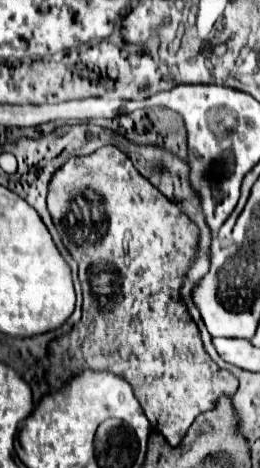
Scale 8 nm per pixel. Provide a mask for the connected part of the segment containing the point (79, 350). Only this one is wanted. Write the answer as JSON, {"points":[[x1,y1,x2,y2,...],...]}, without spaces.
{"points":[[105,145,101,149,97,149,95,153,87,155,87,157,77,157,77,159,69,159,51,179,51,185,49,185,49,195,47,195,47,207,49,207,49,213,53,217,53,223,57,225,59,229,59,235,63,239,63,243,67,245,67,249,71,251,71,255,75,257,75,261,79,263,79,281,81,281,81,287,83,287,83,317,81,321,73,327,71,335,65,335,61,337,57,343,51,343,49,345,49,385,53,391,59,391,63,389,71,377,77,377,79,373,83,373,85,369,91,369,91,371,109,371,109,373,115,373,119,377,123,377,131,387,133,387,133,393,137,397,137,401,141,403,149,423,155,427,155,431,159,431,169,445,179,445,179,441,185,437,187,429,191,427,191,423,197,419,197,415,205,413,205,411,211,411,215,409,219,397,227,395,227,397,233,397,233,393,237,391,237,379,229,373,229,371,221,371,211,359,209,355,203,351,203,345,201,345,201,337,199,337,199,329,197,325,191,321,185,305,179,301,179,287,181,287,181,279,183,279,183,273,185,269,191,265,193,257,195,257,195,247,197,247,197,227,195,223,179,211,179,207,175,203,171,203,167,197,161,195,159,189,155,189,135,167,133,163,129,161,129,157,119,151,117,147,113,145]]}

